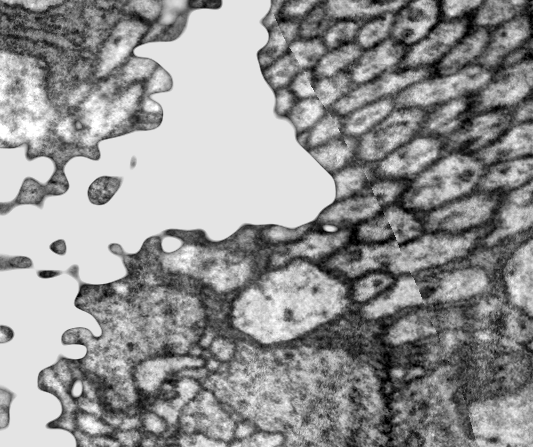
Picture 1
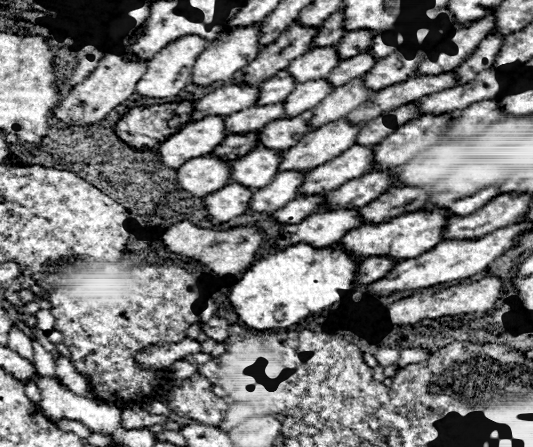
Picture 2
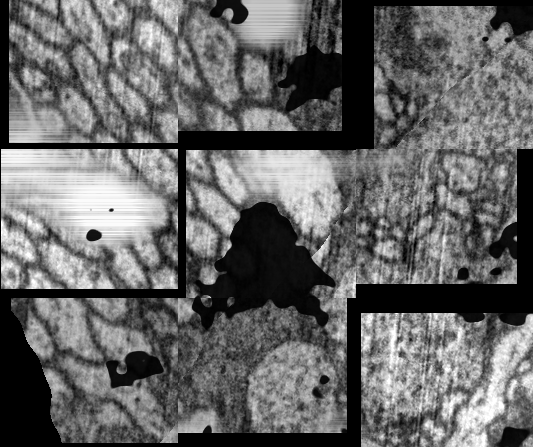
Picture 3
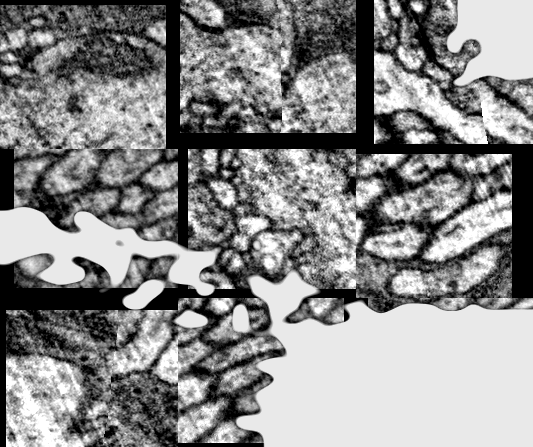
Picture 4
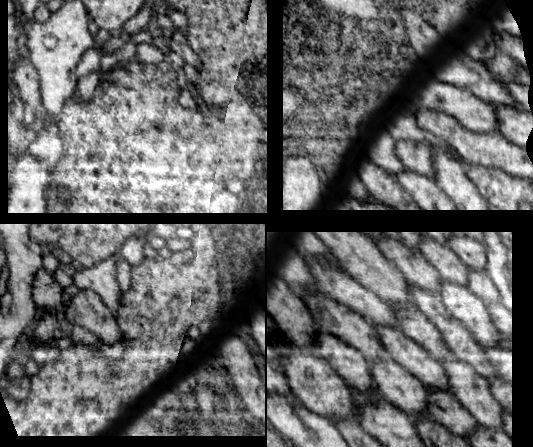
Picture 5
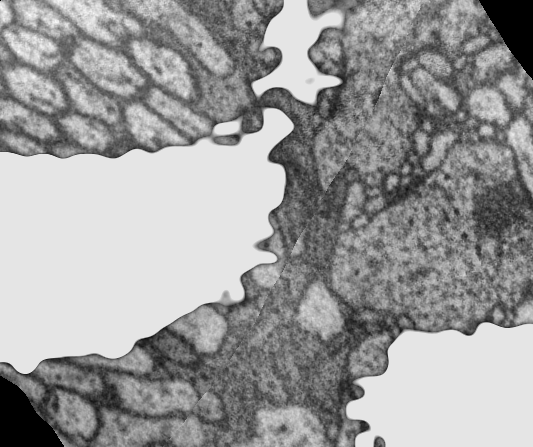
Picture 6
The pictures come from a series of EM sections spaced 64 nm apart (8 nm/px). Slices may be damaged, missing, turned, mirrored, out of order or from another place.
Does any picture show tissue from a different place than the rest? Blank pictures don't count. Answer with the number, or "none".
none

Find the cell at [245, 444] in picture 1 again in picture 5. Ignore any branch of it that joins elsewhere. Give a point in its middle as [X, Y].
[86, 310]

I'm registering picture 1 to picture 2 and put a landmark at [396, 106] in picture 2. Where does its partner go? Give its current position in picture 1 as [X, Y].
[390, 92]

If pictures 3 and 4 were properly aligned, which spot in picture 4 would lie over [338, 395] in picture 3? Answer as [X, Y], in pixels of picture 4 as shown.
[240, 115]

